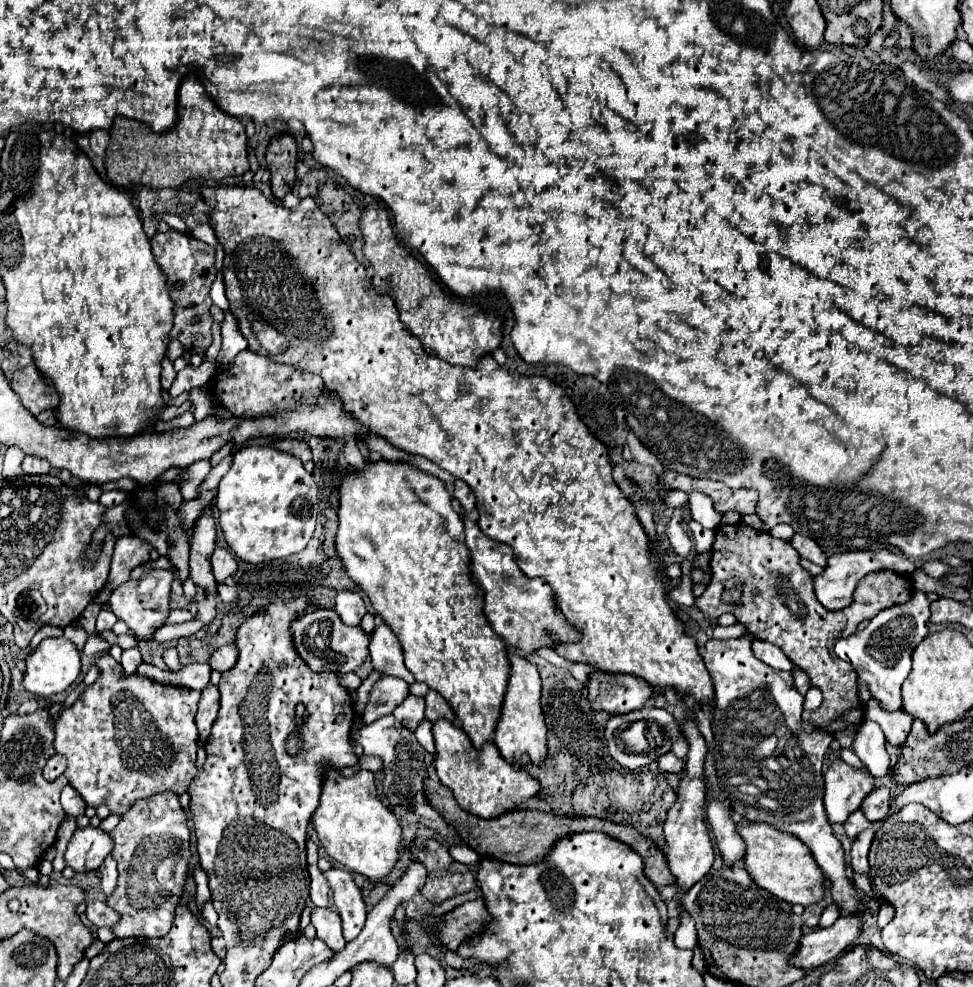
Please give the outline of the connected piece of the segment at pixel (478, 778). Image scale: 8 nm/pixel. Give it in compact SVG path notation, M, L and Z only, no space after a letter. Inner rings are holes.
M436 720L432 724L436 744L436 772L444 786L448 786L462 810L476 814L478 818L496 818L508 810L516 810L520 804L538 796L540 782L532 778L524 768L514 766L502 758L496 744L488 740L480 750L468 740L468 734L448 720Z

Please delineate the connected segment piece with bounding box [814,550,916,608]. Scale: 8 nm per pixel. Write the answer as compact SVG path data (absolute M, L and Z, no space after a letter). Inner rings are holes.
M850 550L842 554L832 554L828 558L826 568L818 576L814 576L814 592L816 592L818 602L824 608L846 608L848 604L852 604L852 594L854 594L858 580L866 576L868 572L894 570L900 574L912 574L914 568L916 566L906 556L890 552L890 550Z

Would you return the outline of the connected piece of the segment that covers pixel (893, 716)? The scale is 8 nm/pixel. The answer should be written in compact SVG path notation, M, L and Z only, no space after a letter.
M870 700L866 704L866 718L874 720L880 724L886 742L900 748L906 742L906 736L912 728L912 718L904 712L904 710L896 710L896 712L880 712L880 704L876 704L874 700Z

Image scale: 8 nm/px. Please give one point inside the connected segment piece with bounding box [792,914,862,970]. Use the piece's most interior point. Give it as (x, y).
(817, 948)

